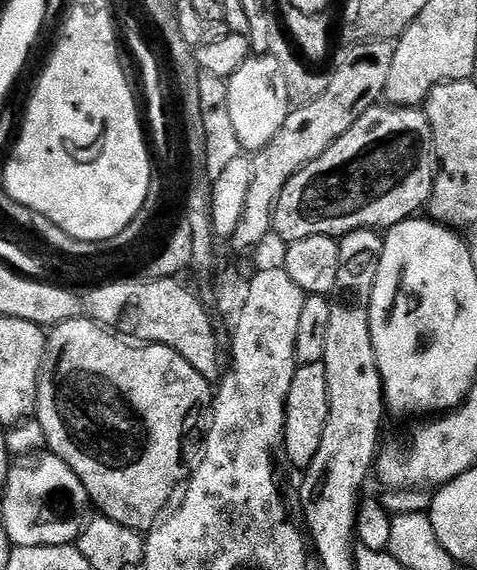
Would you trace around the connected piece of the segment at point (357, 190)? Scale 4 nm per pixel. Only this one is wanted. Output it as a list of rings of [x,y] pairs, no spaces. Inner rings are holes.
[[[376,104],[365,111],[357,124],[345,132],[317,160],[298,170],[285,184],[271,216],[274,233],[290,244],[309,236],[329,234],[342,236],[354,230],[390,228],[401,224],[406,218],[414,218],[431,199],[437,163],[433,128],[426,113],[414,106]]]

